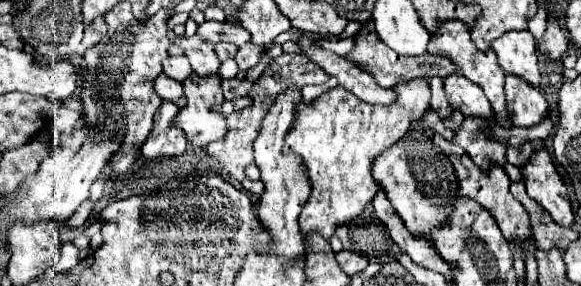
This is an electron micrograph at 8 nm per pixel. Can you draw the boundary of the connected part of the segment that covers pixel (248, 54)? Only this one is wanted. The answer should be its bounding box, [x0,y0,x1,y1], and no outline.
[235,42,263,71]

